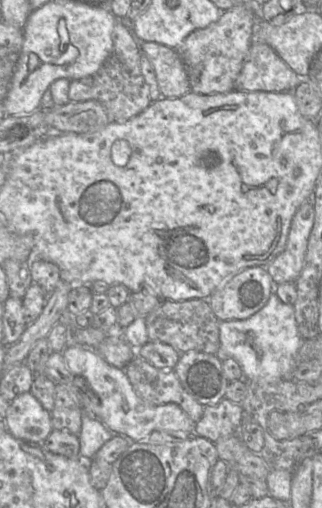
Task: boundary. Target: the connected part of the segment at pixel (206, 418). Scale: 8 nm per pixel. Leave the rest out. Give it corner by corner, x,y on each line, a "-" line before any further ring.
223,398
216,404
204,406
203,414
195,423
193,431
212,442
236,435
243,413
240,404

